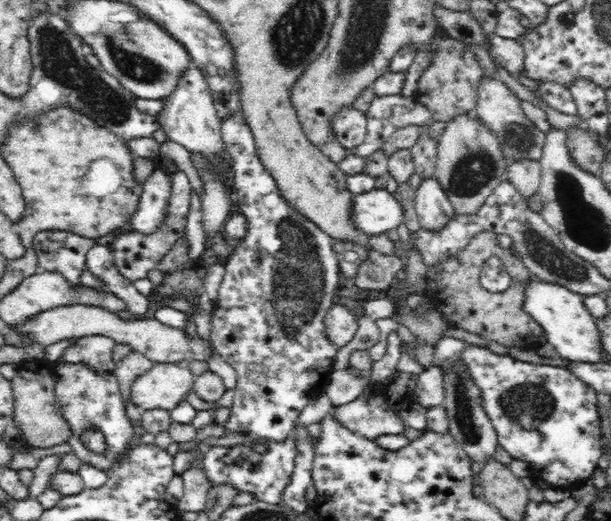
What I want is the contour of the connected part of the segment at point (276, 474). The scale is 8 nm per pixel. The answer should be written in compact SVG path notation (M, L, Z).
M257 438L257 441L266 443L267 449L264 453L257 453L251 444L225 448L215 446L205 448L205 457L203 457L203 472L206 479L213 485L228 483L231 487L236 487L243 493L253 493L256 499L269 503L271 505L282 504L283 490L295 469L295 439L289 438L282 443L271 442Z

